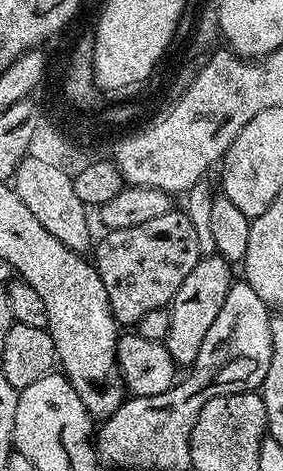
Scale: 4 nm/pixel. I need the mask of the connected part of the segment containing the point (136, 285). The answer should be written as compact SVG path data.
M184 212L155 216L155 220L135 224L135 228L105 230L102 235L98 242L96 239L91 261L99 272L99 280L103 280L103 288L107 288L114 318L125 328L136 327L147 312L166 309L175 292L179 292L179 284L187 280L191 268L203 257L195 227Z

